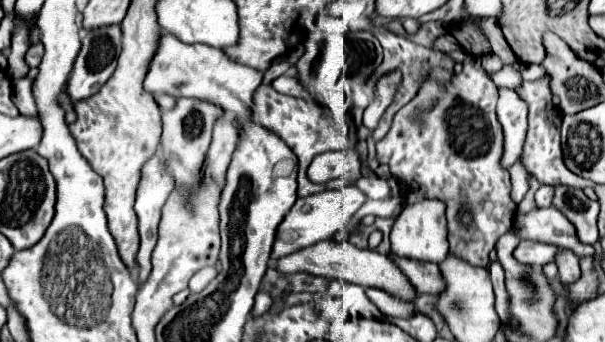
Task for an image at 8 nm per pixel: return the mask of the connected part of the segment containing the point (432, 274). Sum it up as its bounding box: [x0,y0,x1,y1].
[387,252,445,294]

